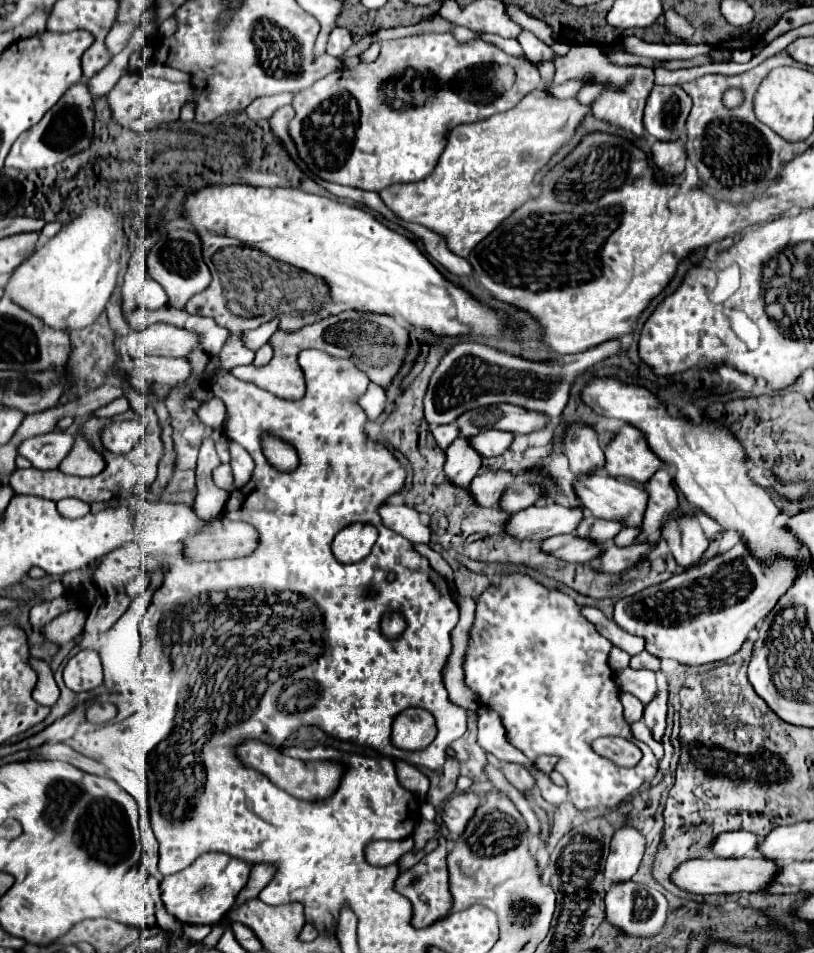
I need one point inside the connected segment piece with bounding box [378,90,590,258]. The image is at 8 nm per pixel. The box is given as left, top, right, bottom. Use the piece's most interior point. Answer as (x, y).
(483, 174)

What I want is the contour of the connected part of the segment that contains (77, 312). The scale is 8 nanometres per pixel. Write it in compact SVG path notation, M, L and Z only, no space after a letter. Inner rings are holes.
M108 206L84 210L80 218L64 226L12 272L6 284L8 296L50 328L66 332L82 330L100 316L124 274L124 266L120 264L122 248L122 220Z

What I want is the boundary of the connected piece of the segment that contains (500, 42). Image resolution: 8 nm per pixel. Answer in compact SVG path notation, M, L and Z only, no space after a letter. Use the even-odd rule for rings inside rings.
M482 34L480 38L484 38L486 42L492 42L496 46L500 46L500 50L504 50L506 54L512 54L512 56L524 56L520 44L516 40L504 40L500 36L490 36L490 34Z

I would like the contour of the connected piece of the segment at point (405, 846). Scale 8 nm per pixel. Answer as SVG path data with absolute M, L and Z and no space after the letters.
M412 836L396 841L376 840L366 846L366 860L372 866L388 866L388 864L394 864L402 854L410 852L412 848L414 848Z

